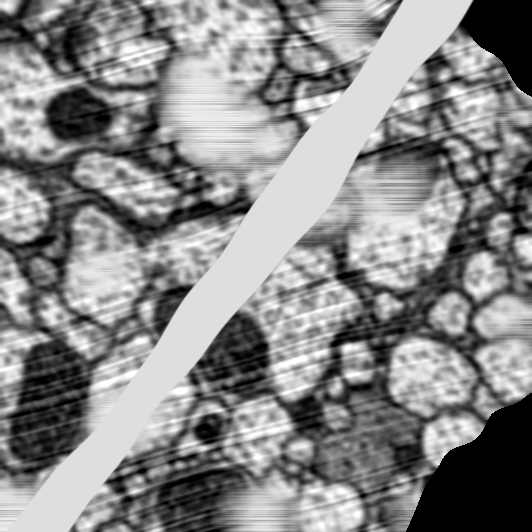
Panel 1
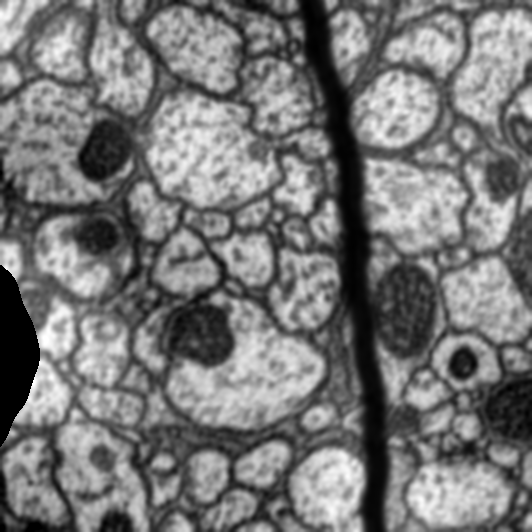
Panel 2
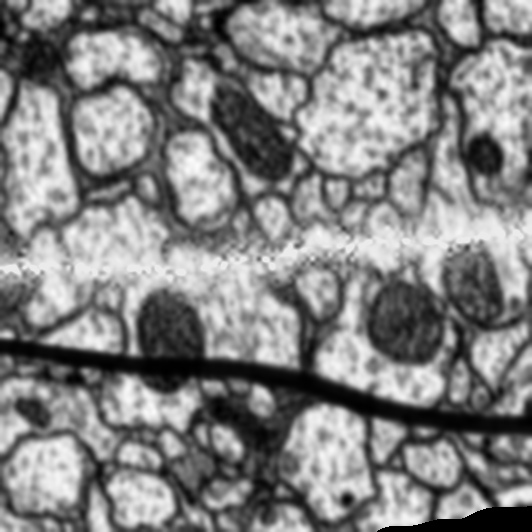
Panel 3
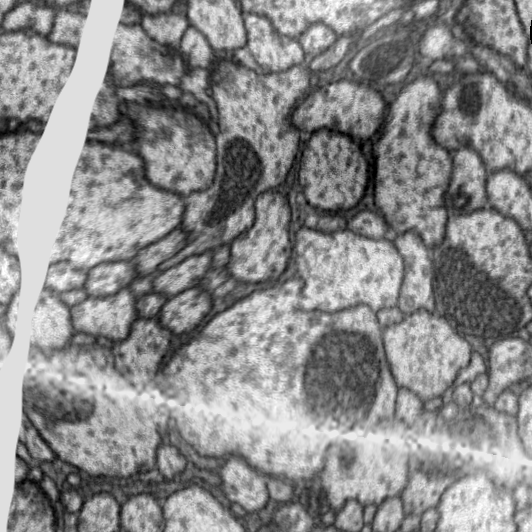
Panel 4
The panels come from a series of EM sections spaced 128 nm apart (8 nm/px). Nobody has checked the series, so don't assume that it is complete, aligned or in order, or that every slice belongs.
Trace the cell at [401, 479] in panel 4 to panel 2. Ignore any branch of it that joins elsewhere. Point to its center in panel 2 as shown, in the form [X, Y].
[423, 392]

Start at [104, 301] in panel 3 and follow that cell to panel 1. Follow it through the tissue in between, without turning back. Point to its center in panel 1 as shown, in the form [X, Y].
[123, 332]

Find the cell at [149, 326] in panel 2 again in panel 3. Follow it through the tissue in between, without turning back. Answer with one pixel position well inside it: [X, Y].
[460, 385]

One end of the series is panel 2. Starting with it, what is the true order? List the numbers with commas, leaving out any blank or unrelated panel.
2, 1, 4, 3

